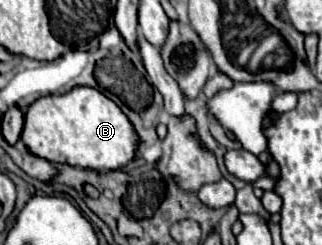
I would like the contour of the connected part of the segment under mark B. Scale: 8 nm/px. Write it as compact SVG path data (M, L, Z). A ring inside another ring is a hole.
M76 86L70 92L60 94L60 96L38 98L26 112L22 142L26 144L26 148L32 154L46 158L54 164L68 162L72 166L82 166L82 168L92 168L92 170L122 168L130 160L134 160L134 156L138 152L138 134L134 132L134 126L130 124L128 116L120 110L118 104L114 104L108 96L104 96L100 90L96 90L92 86Z

